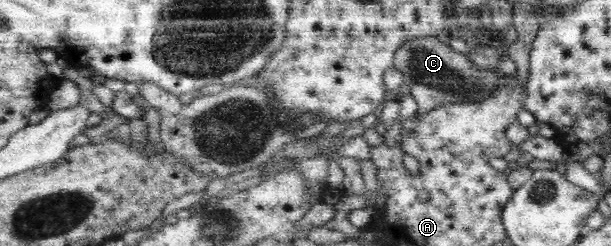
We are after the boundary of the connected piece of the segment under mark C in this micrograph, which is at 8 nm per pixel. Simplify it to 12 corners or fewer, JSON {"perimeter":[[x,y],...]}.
{"perimeter":[[442,37],[394,52],[425,114],[494,95],[505,70],[481,70]]}

